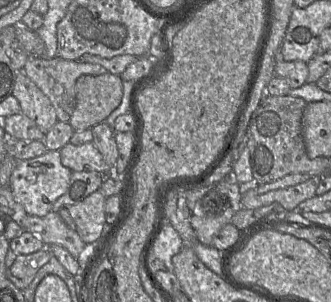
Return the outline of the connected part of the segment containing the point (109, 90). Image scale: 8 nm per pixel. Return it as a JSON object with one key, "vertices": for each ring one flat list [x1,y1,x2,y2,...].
{"vertices":[[82,75,75,83,75,108,69,124,76,131,104,122,120,105,123,95,120,75]]}

